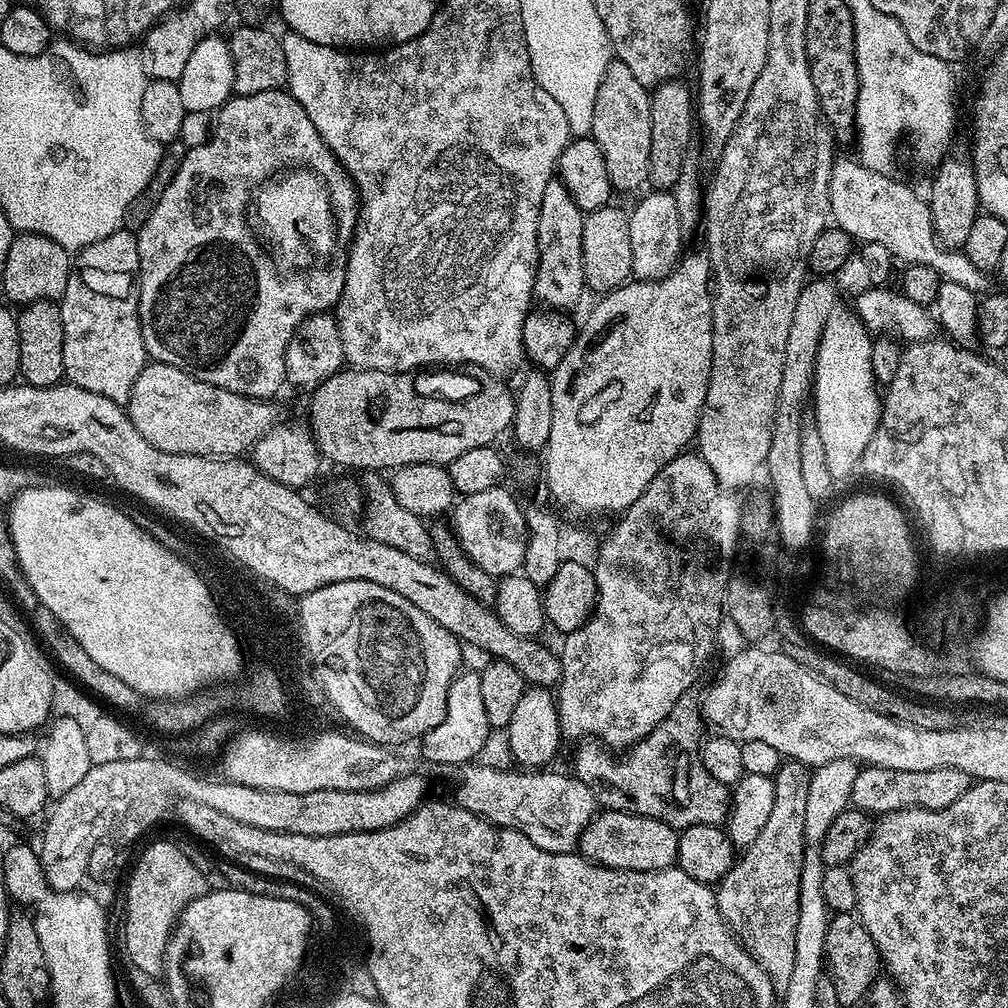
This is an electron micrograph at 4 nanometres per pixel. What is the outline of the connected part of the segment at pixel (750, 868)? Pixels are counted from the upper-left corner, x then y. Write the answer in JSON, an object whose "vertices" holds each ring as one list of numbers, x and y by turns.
{"vertices":[[799,760,781,763,776,771,776,797,774,808,766,818,766,826,754,838,754,842,743,849,742,855,733,863,732,869,724,875,715,889,716,905,722,918,728,923,732,935,743,944,762,966,773,985,787,985,790,973,794,971,794,934,798,934,798,898,800,897,800,875,804,860,804,815,806,814,806,790,809,769]]}

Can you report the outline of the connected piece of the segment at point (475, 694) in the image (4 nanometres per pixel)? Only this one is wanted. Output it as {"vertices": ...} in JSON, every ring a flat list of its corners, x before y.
{"vertices":[[461,671,452,680,446,702,446,714,434,730,427,732,419,741,418,747,424,751,424,756,436,766,463,766,475,761,476,756,484,748,490,729,486,722,486,705,482,703,482,682,479,671]]}

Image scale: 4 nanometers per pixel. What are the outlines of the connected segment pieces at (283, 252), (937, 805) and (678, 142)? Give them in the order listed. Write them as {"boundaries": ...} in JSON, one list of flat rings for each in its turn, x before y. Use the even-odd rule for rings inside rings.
{"boundaries":[[[285,171,256,188,254,220,258,228,260,223,262,236,264,231,263,239,276,247,275,259,282,260,290,270,304,270,313,263,312,252,316,256,331,254,336,244,336,220,332,217,332,200,328,197,327,186,312,172,292,171]],[[864,766,859,769,854,778,854,788,850,804,853,809,879,818,903,808,925,808,926,810,942,810,962,794,970,786,970,778,957,768,942,770,890,770,882,766]],[[683,79,666,80,657,84,651,93,650,106,650,170,648,184,656,190,675,189,678,178,684,173,684,155,692,144,692,124,694,128,694,92,683,84]]]}

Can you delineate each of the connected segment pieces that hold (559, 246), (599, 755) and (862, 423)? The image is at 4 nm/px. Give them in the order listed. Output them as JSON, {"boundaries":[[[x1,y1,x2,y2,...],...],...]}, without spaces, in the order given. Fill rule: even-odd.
{"boundaries":[[[558,178,546,182,538,214,538,258,536,281,532,287,535,299,548,310,572,310,586,292,582,266,582,226,586,213,570,198,570,190]],[[685,698,676,703,674,710,650,735,633,744,631,748,621,751,617,755,620,756,617,760,612,757,615,755,605,745,592,738,585,739,581,743,585,744,576,752,576,761,573,762,571,771,577,779,592,788,597,801,605,809,661,820,677,830,699,824,720,826,728,818,730,792,725,785,708,773,706,766,699,758,698,749,702,743,702,737,705,735,704,728,706,729,706,724,702,719,702,712,697,701,695,704,692,698]],[[837,306,824,324,816,359,814,427,822,436,830,474,836,482,860,468,862,454,880,421,882,396,879,391,876,393,878,381,872,372,873,343,873,337,851,307]]]}

